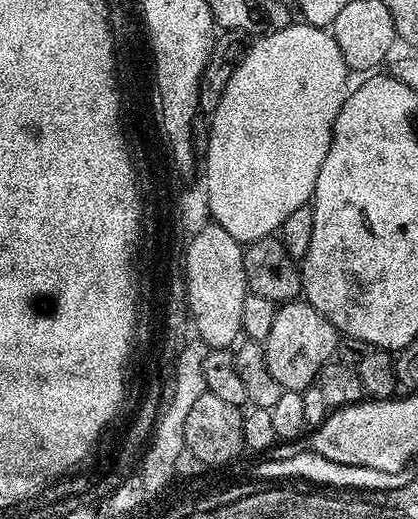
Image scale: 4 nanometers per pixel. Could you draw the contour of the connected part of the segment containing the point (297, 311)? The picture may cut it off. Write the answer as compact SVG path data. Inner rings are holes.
M305 300L284 302L275 311L273 328L269 332L265 349L269 372L284 390L304 391L318 379L324 366L335 356L335 346L340 335L333 324Z

